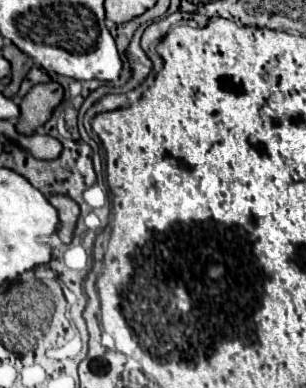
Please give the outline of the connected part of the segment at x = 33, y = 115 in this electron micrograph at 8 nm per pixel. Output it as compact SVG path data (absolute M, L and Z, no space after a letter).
M50 81L32 87L32 91L20 103L22 115L16 123L18 133L32 135L38 127L42 127L50 119L52 111L58 107L62 97L64 97L64 87L60 83Z

